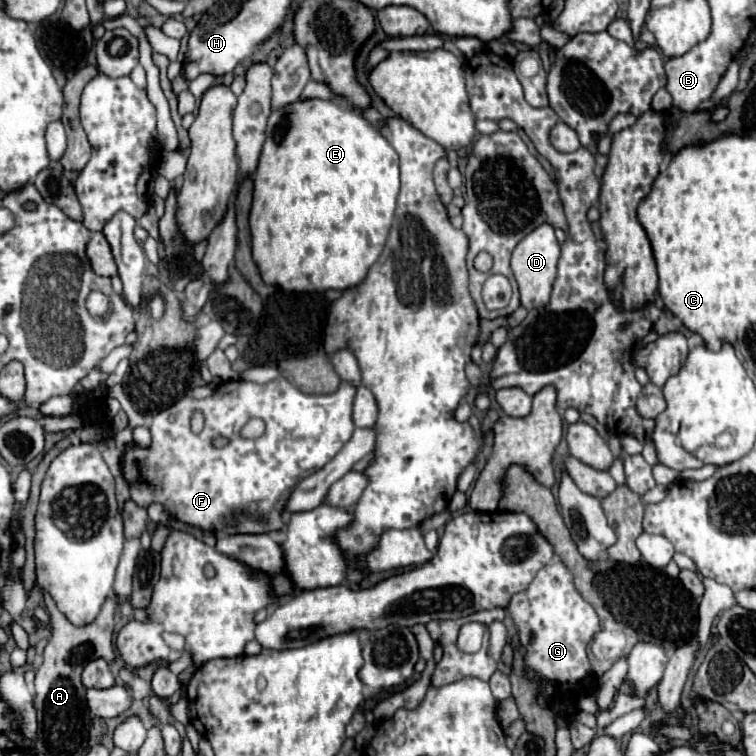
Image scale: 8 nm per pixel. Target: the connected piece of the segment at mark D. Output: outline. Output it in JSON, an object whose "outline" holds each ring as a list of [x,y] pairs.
{"outline":[[[543,223],[537,229],[533,229],[513,249],[511,269],[513,269],[513,275],[515,275],[517,285],[519,285],[521,305],[523,307],[535,309],[535,307],[547,305],[547,301],[551,297],[551,289],[553,289],[553,283],[555,283],[555,277],[557,277],[559,255],[561,255],[561,245],[559,245],[559,241],[555,237],[555,229],[549,223]]]}

